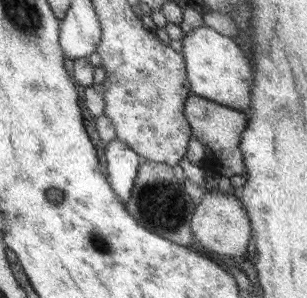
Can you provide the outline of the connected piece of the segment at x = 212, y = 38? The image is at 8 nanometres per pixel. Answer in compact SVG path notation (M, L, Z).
M205 25L191 31L181 41L191 92L213 103L247 113L251 108L253 70L250 61L240 46L232 41L232 37L219 34Z

